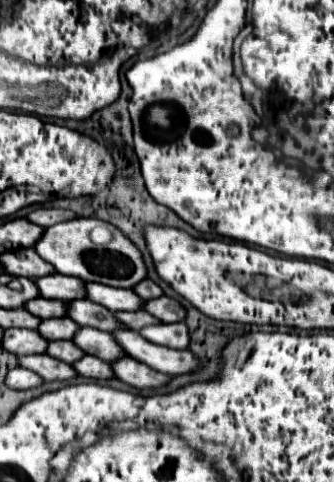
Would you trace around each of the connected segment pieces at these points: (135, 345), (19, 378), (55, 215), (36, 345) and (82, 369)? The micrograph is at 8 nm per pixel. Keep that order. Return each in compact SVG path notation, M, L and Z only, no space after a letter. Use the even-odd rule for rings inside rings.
M116 329L112 331L116 343L136 361L146 363L154 371L166 373L166 375L182 375L192 369L196 369L196 357L192 351L186 349L170 349L162 345L154 345L140 337L134 329Z
M14 367L6 375L6 385L10 389L30 389L30 387L36 387L40 383L42 383L40 375L36 375L30 369L24 369L24 367Z
M38 207L34 209L32 213L28 213L28 219L40 227L50 227L54 223L60 223L60 221L66 221L66 219L72 219L76 217L72 211L66 211L66 209L46 209L46 207Z
M10 327L4 331L2 337L2 347L10 353L16 355L32 355L32 353L44 353L46 351L46 339L40 337L38 331L34 329L20 329L20 327Z
M82 355L78 361L72 363L72 367L84 375L84 377L92 377L92 379L108 379L112 377L112 369L106 361L94 357L94 355Z

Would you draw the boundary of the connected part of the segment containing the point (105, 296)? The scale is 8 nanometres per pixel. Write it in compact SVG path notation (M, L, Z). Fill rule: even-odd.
M84 283L86 299L110 309L110 311L138 311L142 307L142 299L132 289L116 289L102 283Z

